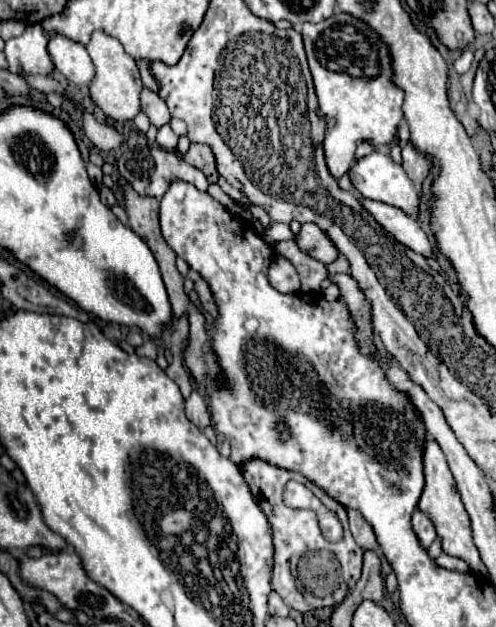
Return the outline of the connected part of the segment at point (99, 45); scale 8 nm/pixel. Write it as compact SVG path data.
M94 31L90 43L86 45L92 63L96 67L96 77L90 85L92 101L114 121L132 121L140 113L140 93L144 89L136 61L124 51L118 39L106 35L104 31Z

